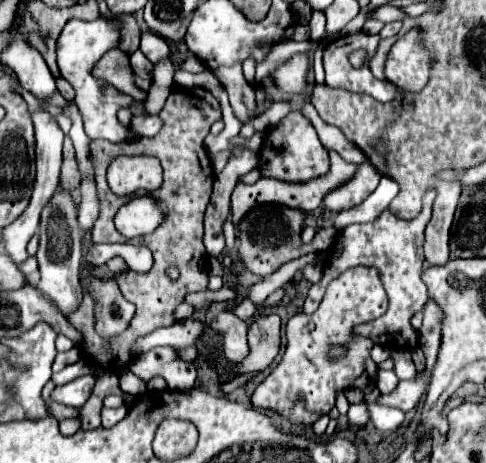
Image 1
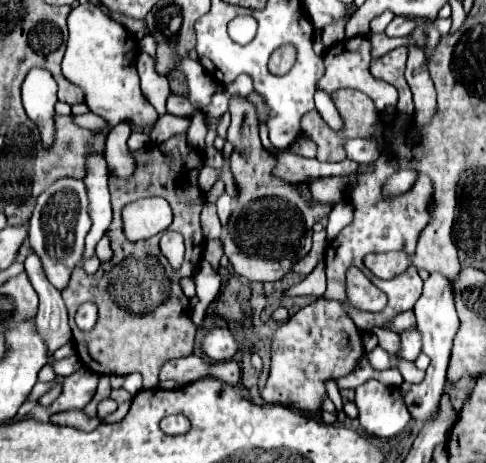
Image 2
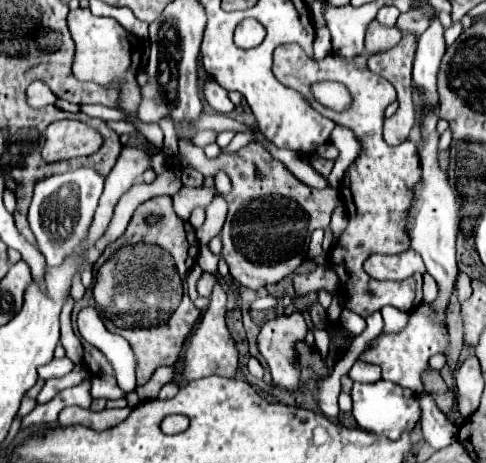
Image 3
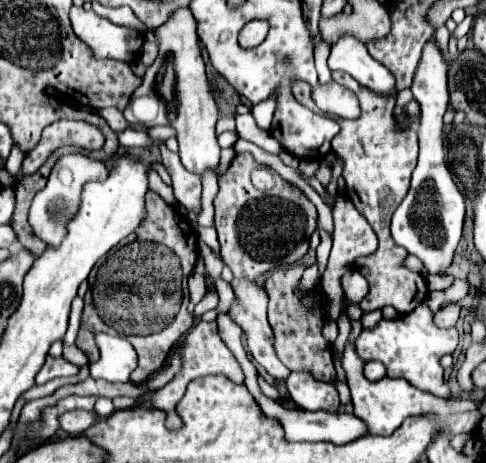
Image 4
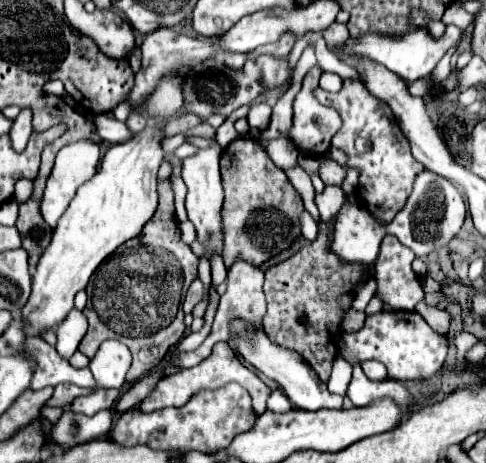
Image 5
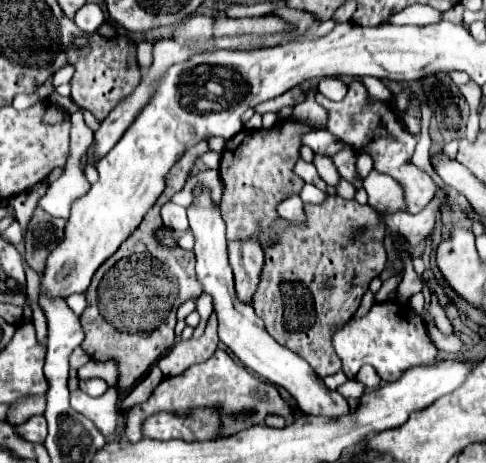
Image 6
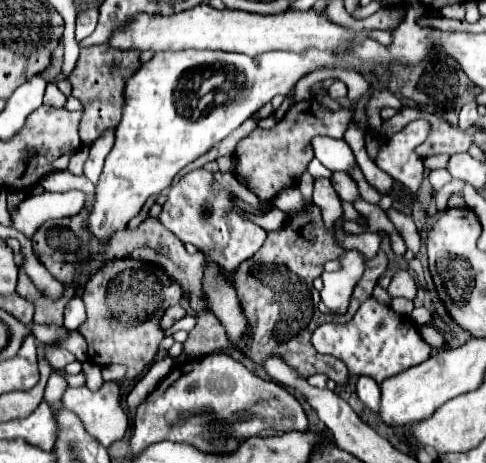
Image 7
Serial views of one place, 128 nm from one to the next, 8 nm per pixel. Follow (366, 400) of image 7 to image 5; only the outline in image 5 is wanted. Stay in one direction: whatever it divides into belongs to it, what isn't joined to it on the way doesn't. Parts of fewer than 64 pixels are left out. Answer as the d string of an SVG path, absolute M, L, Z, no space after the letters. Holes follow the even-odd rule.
M374 360L364 362L364 364L362 364L362 370L364 370L364 374L374 382L386 380L386 368L384 368L384 364L380 364L380 362L374 362Z

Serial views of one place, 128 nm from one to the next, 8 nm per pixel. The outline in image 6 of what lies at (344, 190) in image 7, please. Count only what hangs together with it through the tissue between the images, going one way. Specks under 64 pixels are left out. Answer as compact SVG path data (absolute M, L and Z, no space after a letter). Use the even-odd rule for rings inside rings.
M316 156L316 158L314 158L314 166L316 166L318 174L322 176L322 180L324 180L328 186L336 188L336 186L338 186L338 182L342 180L342 178L340 178L340 174L338 174L338 170L336 170L336 166L334 166L334 162L332 162L332 158Z

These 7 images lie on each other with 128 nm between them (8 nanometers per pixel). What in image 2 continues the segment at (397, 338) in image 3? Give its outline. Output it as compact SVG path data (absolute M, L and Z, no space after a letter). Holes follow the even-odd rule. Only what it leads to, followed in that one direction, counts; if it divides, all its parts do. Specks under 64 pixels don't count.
M412 328L400 334L400 348L394 354L398 360L408 360L408 362L416 362L416 358L422 352L422 340L420 340L420 330ZM374 348L370 354L366 354L366 358L370 360L370 364L376 368L376 370L388 370L388 368L392 368L392 364L390 364L390 360L392 360L392 356L384 350L384 348Z

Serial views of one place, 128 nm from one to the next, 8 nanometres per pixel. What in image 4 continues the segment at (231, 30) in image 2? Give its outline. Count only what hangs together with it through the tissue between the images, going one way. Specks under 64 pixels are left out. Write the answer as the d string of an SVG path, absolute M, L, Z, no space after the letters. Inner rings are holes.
M254 20L244 24L244 28L240 30L240 46L242 48L252 48L258 46L260 42L264 42L268 34L268 22L266 20Z

